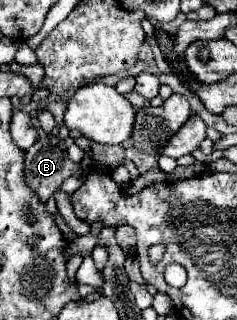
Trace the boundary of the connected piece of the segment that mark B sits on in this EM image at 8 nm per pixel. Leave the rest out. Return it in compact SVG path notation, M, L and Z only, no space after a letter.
M57 132L41 134L25 152L25 180L41 200L49 200L61 184L79 170L67 156L67 146Z

